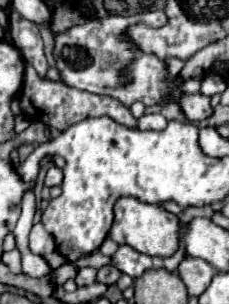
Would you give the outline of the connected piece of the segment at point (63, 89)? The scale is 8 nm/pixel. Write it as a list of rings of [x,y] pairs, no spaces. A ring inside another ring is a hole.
[[[26,63],[26,69],[24,69],[24,85],[22,85],[22,91],[20,91],[20,109],[26,117],[34,117],[40,123],[44,123],[48,127],[54,127],[58,131],[64,131],[70,125],[78,123],[78,121],[84,121],[88,117],[102,117],[102,115],[106,115],[106,117],[110,117],[110,119],[114,119],[114,121],[118,121],[126,127],[136,127],[136,117],[130,113],[128,107],[120,105],[120,101],[116,101],[112,97],[102,97],[102,95],[94,95],[94,93],[88,93],[88,91],[68,87],[62,81],[42,79],[42,77],[38,77],[36,69],[28,63]]]

